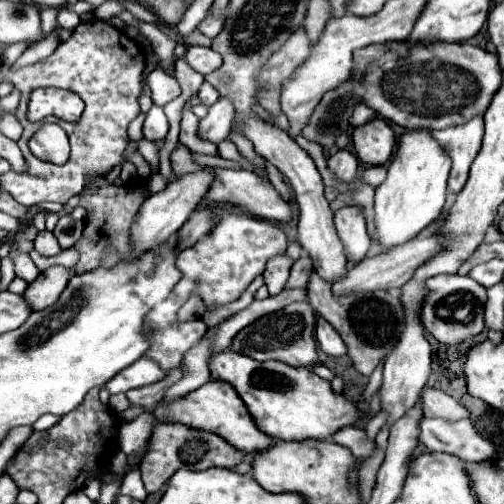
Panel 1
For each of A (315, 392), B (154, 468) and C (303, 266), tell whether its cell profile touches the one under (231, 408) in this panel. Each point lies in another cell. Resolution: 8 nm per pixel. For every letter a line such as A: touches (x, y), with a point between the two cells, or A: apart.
A: touches (245, 406)
B: touches (206, 430)
C: apart

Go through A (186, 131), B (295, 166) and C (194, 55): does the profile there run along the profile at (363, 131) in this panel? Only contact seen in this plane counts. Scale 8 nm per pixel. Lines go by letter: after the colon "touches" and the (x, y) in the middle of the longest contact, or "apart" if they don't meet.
A: apart
B: apart
C: apart

